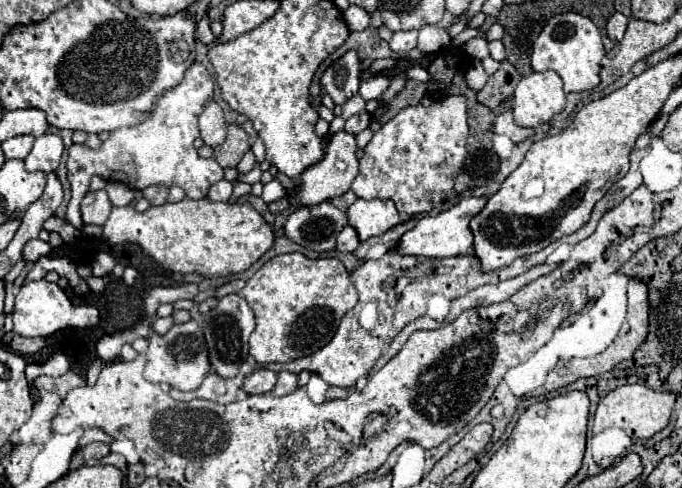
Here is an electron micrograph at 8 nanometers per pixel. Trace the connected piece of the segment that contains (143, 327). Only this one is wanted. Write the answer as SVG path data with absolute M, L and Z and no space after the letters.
M141 320L139 324L135 324L135 328L131 328L127 332L117 332L113 336L101 338L99 344L97 344L97 354L103 360L111 360L117 354L117 338L131 338L133 340L137 336L143 336L143 338L149 340L149 348L147 348L149 362L145 366L145 378L149 382L155 382L155 384L165 382L165 384L169 384L177 390L195 390L195 388L199 388L199 384L203 382L205 374L211 368L211 362L209 362L209 352L207 352L205 338L203 338L203 328L195 320L189 320L185 324L175 324L165 336L157 336L151 330L151 324Z

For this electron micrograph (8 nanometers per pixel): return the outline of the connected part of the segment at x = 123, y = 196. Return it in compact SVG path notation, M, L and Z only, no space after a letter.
M107 182L105 190L107 190L113 206L129 206L131 200L135 198L135 192L131 188L127 188L125 184L119 184L119 182Z

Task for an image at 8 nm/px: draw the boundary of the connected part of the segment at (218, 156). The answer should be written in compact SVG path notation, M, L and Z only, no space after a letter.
M229 124L227 140L219 148L215 148L213 156L223 168L235 168L247 150L249 150L247 132L237 124Z

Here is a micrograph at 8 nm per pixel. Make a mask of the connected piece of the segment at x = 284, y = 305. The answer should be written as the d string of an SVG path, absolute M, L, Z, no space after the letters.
M297 252L275 256L265 262L239 294L255 312L257 326L249 338L249 354L259 364L291 362L317 352L331 342L339 320L357 304L357 290L341 260L309 260Z

